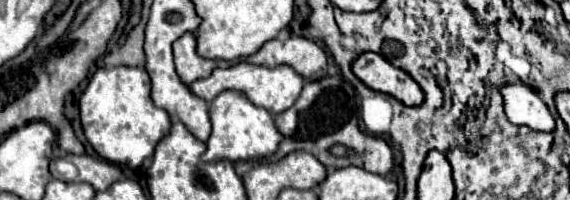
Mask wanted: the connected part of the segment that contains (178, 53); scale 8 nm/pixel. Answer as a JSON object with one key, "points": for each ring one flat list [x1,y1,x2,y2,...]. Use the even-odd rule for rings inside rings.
{"points":[[188,32,174,42,174,64,180,80,184,84,192,84,198,78,206,78,212,74,216,66,228,66,224,60,206,60,196,54,196,38]]}

